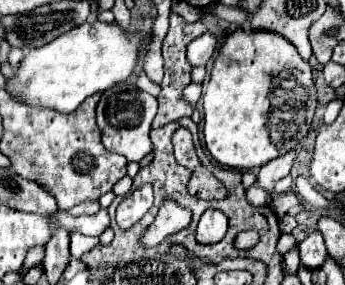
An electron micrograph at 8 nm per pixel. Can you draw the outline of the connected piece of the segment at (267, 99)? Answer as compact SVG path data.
M230 32L220 46L218 58L214 60L210 72L210 80L204 84L202 94L206 148L216 162L238 170L260 168L266 162L296 148L298 142L308 136L318 108L316 84L312 80L310 64L300 58L298 50L286 38L268 32Z

